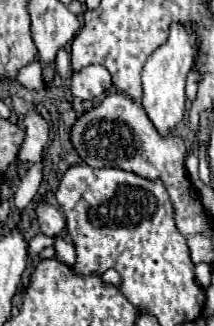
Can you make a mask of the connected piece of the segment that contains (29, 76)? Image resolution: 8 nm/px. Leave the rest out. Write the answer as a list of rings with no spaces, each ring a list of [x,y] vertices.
[[[30,63],[26,65],[20,75],[18,75],[18,83],[24,85],[26,89],[42,89],[46,83],[44,83],[44,77],[42,77],[42,67],[40,63]]]

